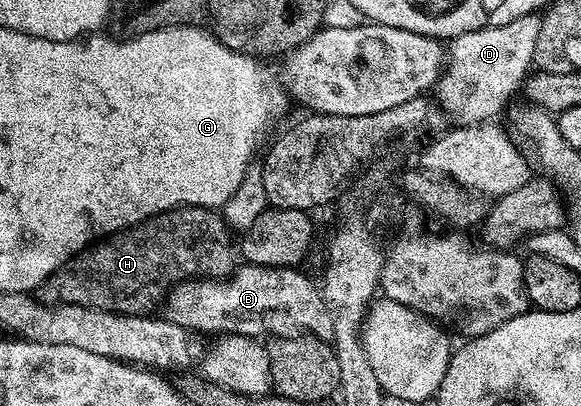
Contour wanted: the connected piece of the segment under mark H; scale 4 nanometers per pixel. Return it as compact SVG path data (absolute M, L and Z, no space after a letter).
M174 207L173 209L169 209L168 211L162 211L160 215L154 215L152 219L145 220L144 223L138 223L137 225L133 225L132 227L126 227L123 231L116 231L114 235L108 235L106 237L100 238L98 241L91 244L90 247L84 247L82 251L79 252L78 255L74 255L74 257L67 262L65 265L61 265L57 270L54 271L52 275L50 275L44 283L41 284L40 287L37 288L37 298L40 303L44 305L58 305L61 303L82 303L84 307L96 307L99 311L116 311L119 315L141 315L146 316L148 313L154 312L151 311L154 309L155 306L162 304L164 302L165 296L168 294L169 288L174 284L176 281L195 281L198 280L200 277L206 277L208 279L217 279L220 280L224 277L230 276L232 272L235 271L237 267L237 251L236 248L233 246L233 239L231 243L231 235L227 232L227 223L225 220L222 219L220 212L218 210L212 209L210 207Z

